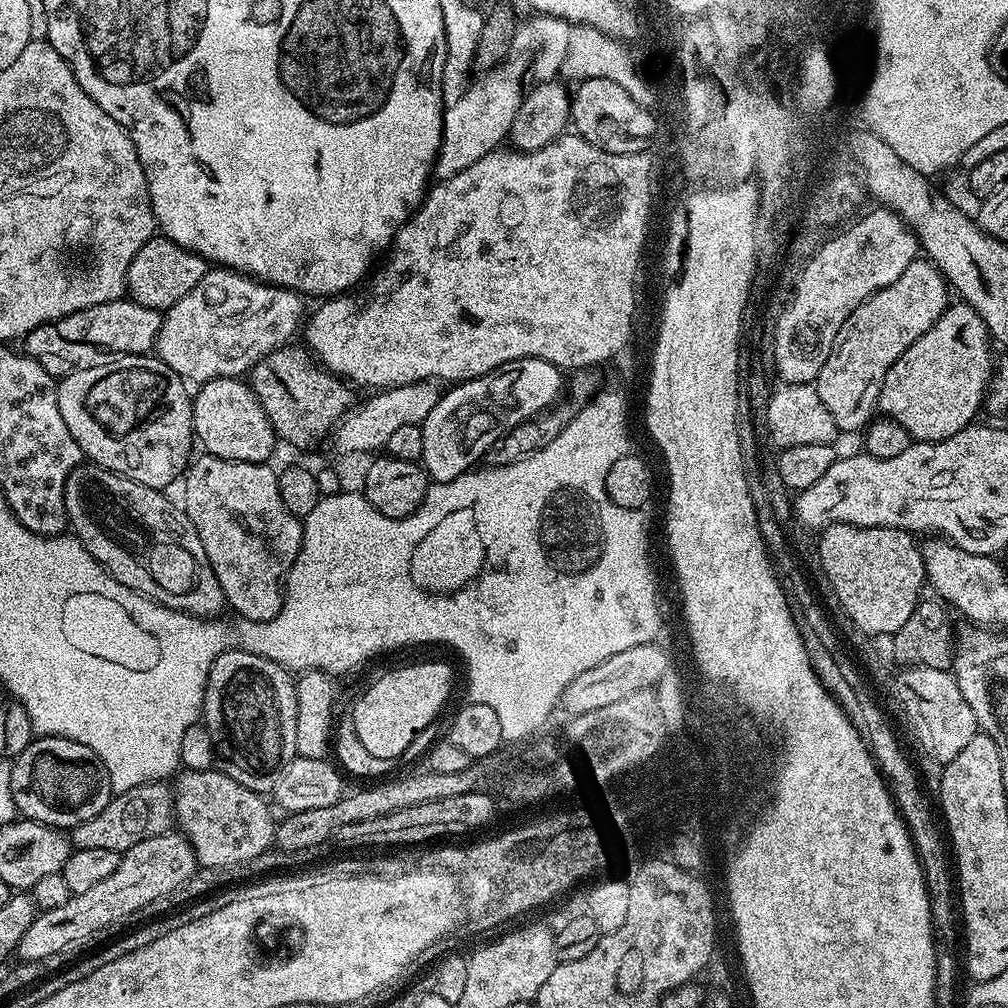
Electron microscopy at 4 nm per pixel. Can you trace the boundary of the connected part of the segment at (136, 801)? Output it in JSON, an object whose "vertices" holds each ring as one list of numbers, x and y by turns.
{"vertices":[[155,780,142,786,134,786,134,790,115,793,106,810,94,814,94,818,86,818,86,822,78,822,78,826,70,829,70,839,73,849,114,850,123,854,130,850,130,846,146,842,146,838,161,836,163,832,169,831,173,824,173,789,167,783]]}

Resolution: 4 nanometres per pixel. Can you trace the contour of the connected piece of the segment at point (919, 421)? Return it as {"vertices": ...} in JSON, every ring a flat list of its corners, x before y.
{"vertices":[[963,302,949,303,944,313,918,338,918,342,903,352,890,366,886,378,880,387,880,399,878,408,887,419,898,422,919,443,936,443,952,437,963,428,977,419,976,411,982,408,988,391,988,380,994,371,994,359,992,360,993,341,988,335,988,327,982,322,982,318,970,305]]}

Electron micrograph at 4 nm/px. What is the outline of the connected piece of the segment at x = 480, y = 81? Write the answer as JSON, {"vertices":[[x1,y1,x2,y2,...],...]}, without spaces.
{"vertices":[[505,62,499,68,477,75,469,83,466,94,445,107,440,152,434,169,440,180,449,180,460,170,466,170,466,166,474,166,478,158,486,158,486,154,496,151,508,140,514,114,518,114,518,106,526,95,526,88,520,85,520,68,512,63]]}

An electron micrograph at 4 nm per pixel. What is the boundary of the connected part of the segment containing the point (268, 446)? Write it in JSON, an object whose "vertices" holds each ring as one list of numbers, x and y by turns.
{"vertices":[[223,376,199,385,192,396,192,430,205,453,223,460,268,464,278,437,266,410,243,379]]}

